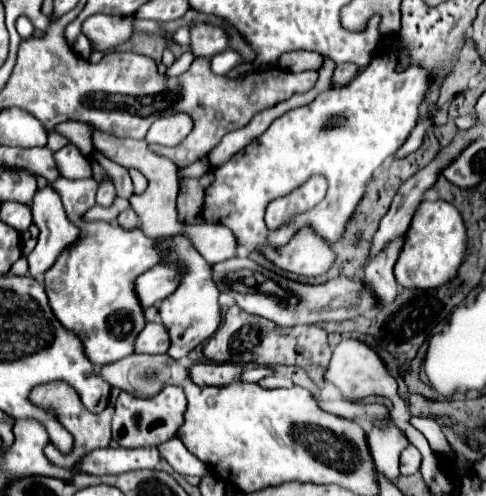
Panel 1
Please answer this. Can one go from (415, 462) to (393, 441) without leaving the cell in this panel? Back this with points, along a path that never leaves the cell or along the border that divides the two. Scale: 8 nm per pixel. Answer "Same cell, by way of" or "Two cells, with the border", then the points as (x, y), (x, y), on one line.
Two cells, with the border (398, 474), (401, 454), (405, 451), (405, 448), (407, 448), (407, 446), (410, 445)

